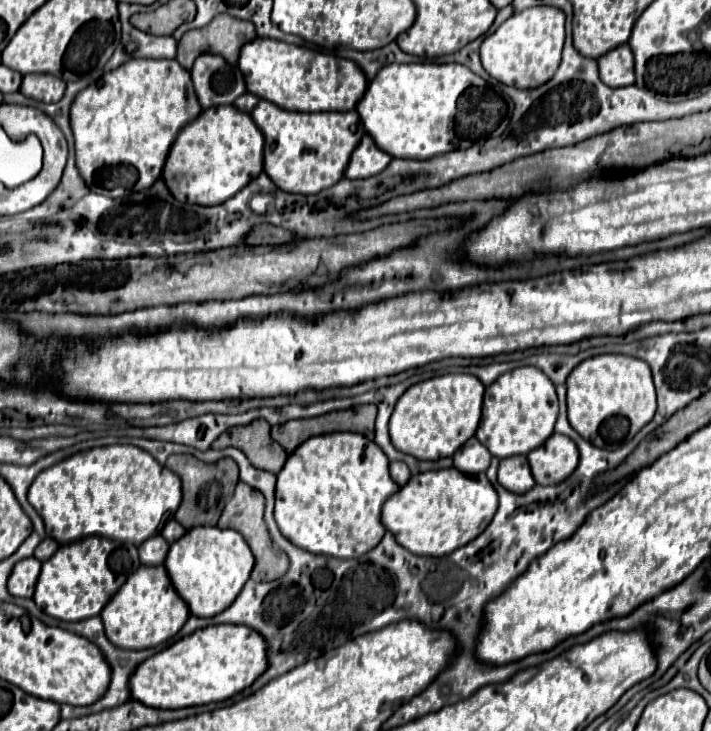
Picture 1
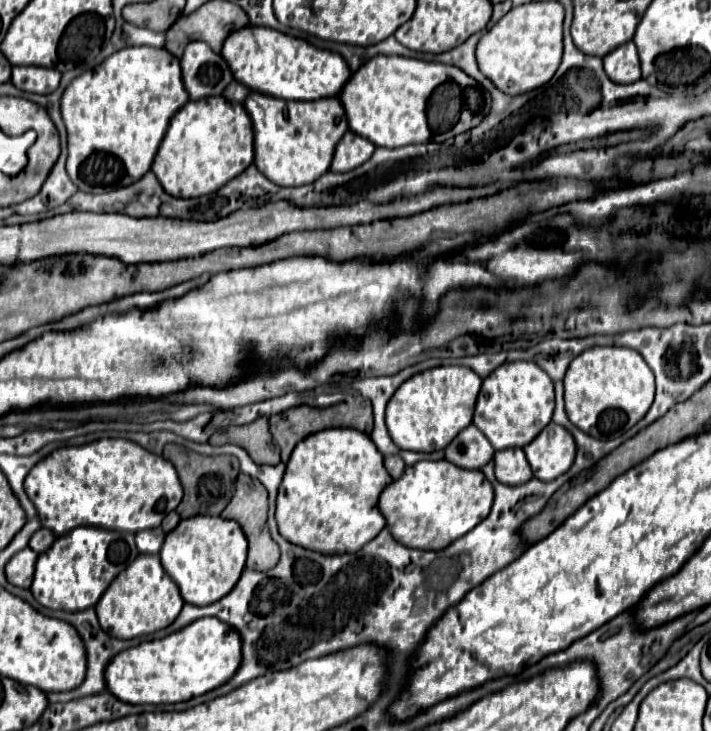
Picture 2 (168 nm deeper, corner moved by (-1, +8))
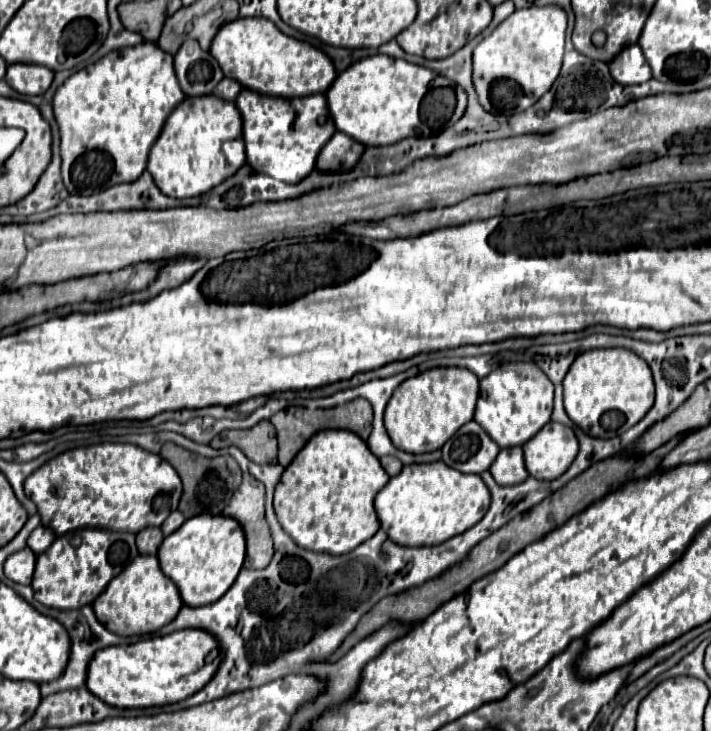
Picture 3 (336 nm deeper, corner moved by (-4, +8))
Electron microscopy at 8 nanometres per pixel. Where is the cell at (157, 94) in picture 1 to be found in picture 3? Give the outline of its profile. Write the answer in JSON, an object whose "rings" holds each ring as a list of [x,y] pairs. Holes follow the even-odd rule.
{"rings":[[[154,42],[122,48],[106,54],[96,64],[72,74],[54,96],[54,116],[60,126],[62,178],[70,194],[90,196],[110,186],[134,182],[146,170],[148,154],[158,140],[170,112],[184,100],[174,72],[174,58]]]}

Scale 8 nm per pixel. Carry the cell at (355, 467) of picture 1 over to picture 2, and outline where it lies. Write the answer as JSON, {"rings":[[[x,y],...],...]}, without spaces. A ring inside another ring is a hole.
{"rings":[[[329,428],[295,446],[277,494],[279,532],[291,544],[323,554],[357,552],[385,526],[377,498],[391,476],[371,438],[353,428]]]}

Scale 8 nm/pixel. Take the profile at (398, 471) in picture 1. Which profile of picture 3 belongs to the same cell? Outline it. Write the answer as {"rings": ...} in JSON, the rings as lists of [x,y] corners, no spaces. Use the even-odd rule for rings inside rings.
{"rings":[[[384,456],[384,458],[380,458],[380,462],[388,476],[394,476],[402,470],[402,462],[398,462],[398,458],[394,458],[394,456]]]}

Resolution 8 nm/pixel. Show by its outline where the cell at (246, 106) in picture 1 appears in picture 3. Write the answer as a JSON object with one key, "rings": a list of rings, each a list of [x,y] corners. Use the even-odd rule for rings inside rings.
{"rings":[[[224,78],[224,80],[222,80],[218,86],[216,86],[216,90],[214,90],[214,96],[234,102],[234,100],[238,98],[240,90],[242,90],[242,86],[240,86],[236,80],[232,80],[232,78]]]}

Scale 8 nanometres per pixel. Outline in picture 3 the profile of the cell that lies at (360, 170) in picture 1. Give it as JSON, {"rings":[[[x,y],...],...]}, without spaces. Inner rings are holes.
{"rings":[[[336,132],[330,138],[330,142],[322,148],[322,152],[318,154],[316,166],[326,172],[348,170],[360,160],[364,150],[366,150],[366,146],[362,146],[360,142],[354,142],[354,138],[342,134],[342,132]]]}

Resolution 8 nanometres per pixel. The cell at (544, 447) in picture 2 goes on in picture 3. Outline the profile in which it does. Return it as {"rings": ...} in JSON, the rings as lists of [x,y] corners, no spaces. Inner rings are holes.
{"rings":[[[548,422],[524,444],[526,470],[536,480],[560,478],[578,454],[578,440],[570,426]]]}

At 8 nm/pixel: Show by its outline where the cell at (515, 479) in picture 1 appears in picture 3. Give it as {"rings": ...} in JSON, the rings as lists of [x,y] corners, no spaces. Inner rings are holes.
{"rings":[[[504,448],[500,450],[500,454],[496,456],[494,464],[490,466],[490,472],[494,476],[494,480],[502,486],[506,484],[520,484],[528,478],[528,470],[524,466],[524,456],[522,456],[522,448]]]}

